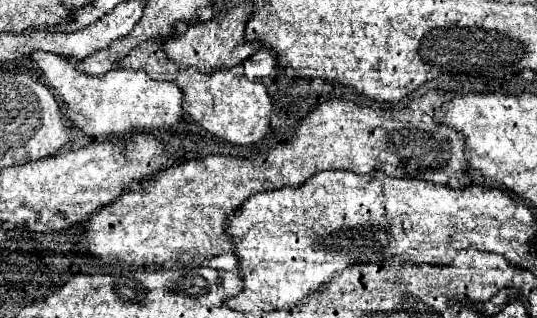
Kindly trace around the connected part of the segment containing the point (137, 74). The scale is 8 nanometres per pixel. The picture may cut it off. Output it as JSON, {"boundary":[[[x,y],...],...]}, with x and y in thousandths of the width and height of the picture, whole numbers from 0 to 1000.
{"boundary":[[[91,179],[110,192],[88,192],[76,217],[117,324],[117,362],[128,393],[155,412],[162,431],[181,425],[240,431],[251,418],[277,418],[289,406],[318,406],[333,393],[341,368],[341,286],[326,261],[296,261],[274,242],[263,217],[210,217],[192,242],[169,242],[140,223],[125,186]]]}

